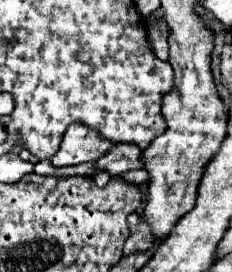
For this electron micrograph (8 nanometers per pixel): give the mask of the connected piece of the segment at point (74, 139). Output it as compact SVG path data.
M71 125L61 141L61 151L55 153L55 165L77 165L77 163L89 163L97 161L111 149L111 141L95 133L93 129L87 129L85 125Z

